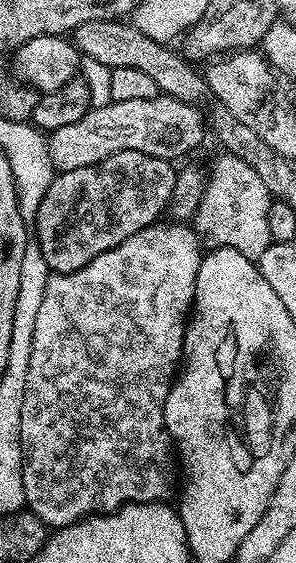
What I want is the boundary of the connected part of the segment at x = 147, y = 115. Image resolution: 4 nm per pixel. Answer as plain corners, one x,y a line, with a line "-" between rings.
163,94
156,98
136,98
133,102
112,102
108,106
91,108
80,122
71,122
49,133
50,157
58,172
92,166
124,150
136,150
140,154
152,154
152,158
178,162
181,156
200,147
202,138
207,135
207,117
201,110
197,104
186,104

